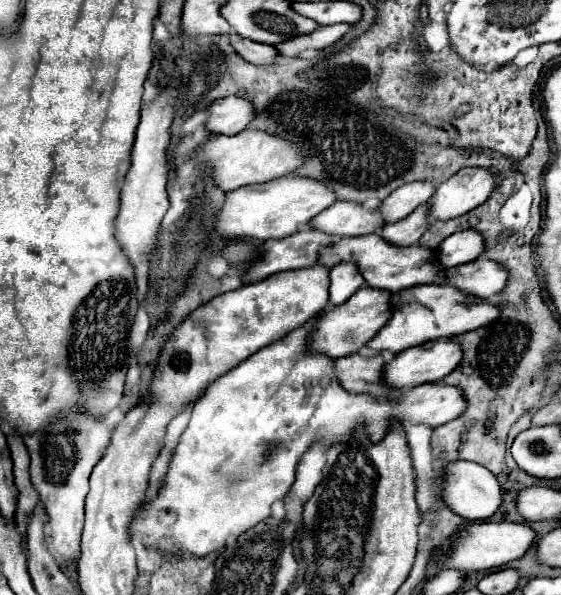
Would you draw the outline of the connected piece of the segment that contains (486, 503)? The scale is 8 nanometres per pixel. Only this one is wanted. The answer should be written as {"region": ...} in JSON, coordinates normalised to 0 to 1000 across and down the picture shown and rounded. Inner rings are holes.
{"region":[[[806,775],[799,778],[791,788],[791,812],[788,812],[788,842],[824,872],[831,876],[863,876],[870,869],[877,869],[891,845],[891,815],[881,802],[877,792],[870,792],[866,785],[845,778],[845,775]]]}

